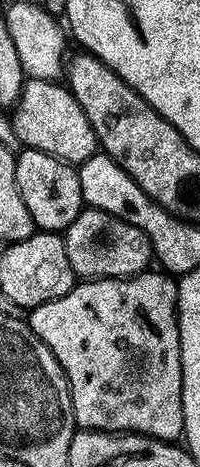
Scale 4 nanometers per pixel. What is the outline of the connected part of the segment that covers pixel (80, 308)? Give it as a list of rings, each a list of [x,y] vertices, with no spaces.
[[[162,270],[138,272],[135,276],[108,276],[106,278],[87,278],[76,283],[69,294],[56,300],[45,302],[30,309],[29,323],[33,334],[49,346],[67,375],[71,386],[71,405],[75,411],[75,423],[80,429],[93,432],[134,432],[140,436],[154,436],[156,440],[175,442],[183,436],[183,367],[179,349],[179,286],[168,273]]]

